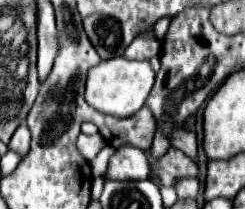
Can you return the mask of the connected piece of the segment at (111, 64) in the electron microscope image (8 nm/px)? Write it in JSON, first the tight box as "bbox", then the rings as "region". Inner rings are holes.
{"bbox":[86,57,154,117],"region":[[[114,57],[100,61],[96,67],[88,71],[86,77],[86,103],[92,105],[100,113],[108,113],[114,117],[130,117],[134,115],[146,101],[152,85],[154,85],[154,71],[148,61],[130,61],[126,57]]]}

